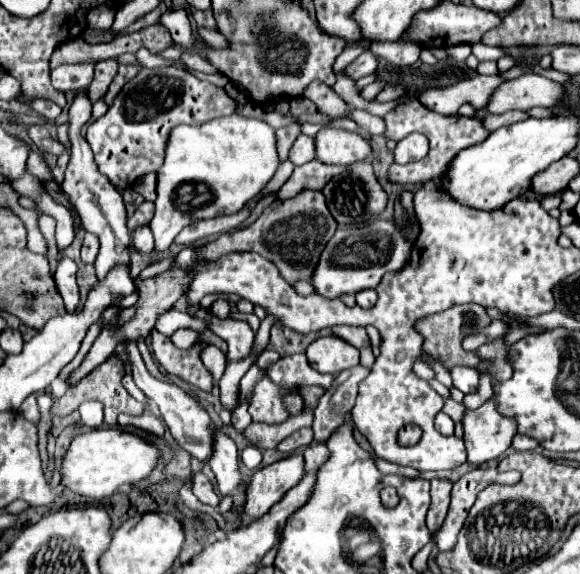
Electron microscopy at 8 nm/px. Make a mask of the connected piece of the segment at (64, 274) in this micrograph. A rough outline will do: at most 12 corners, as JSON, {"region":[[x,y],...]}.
{"region":[[62,256],[54,274],[68,312],[80,302],[76,262]]}

